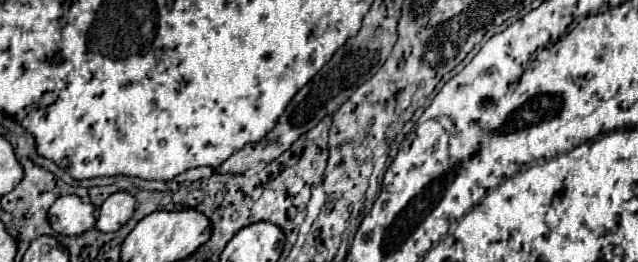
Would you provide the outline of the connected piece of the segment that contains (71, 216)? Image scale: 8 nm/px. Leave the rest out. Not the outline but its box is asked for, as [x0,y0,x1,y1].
[47,196,95,236]

